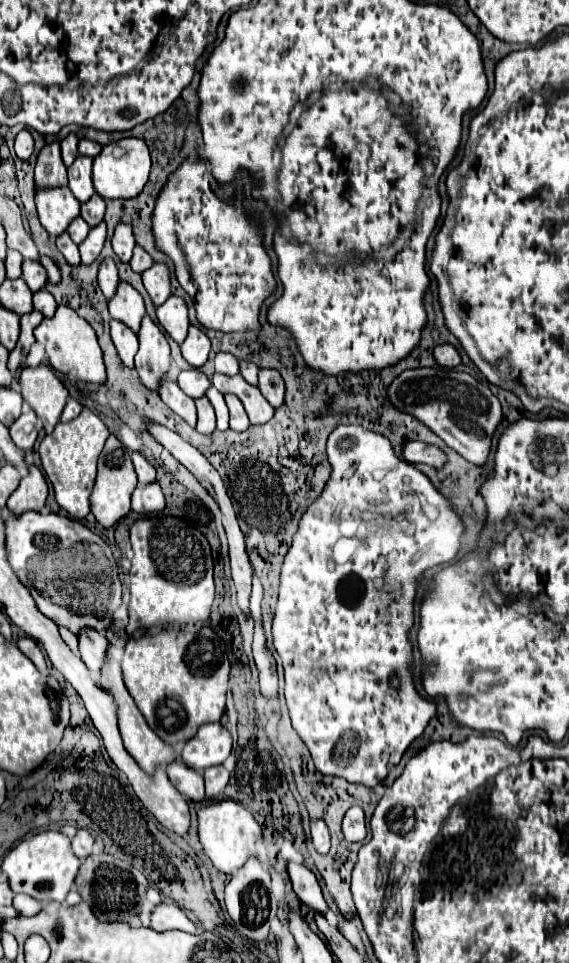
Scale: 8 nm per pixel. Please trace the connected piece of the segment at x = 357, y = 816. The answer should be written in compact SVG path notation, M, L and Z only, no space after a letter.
M349 808L343 818L343 836L347 842L363 842L367 836L365 814L361 808Z

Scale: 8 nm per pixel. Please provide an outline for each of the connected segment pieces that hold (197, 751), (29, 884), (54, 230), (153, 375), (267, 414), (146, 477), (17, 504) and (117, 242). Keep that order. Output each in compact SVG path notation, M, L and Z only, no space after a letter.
M203 724L199 732L185 744L181 760L185 766L203 772L209 766L223 764L231 754L231 736L219 724Z
M45 830L17 844L3 858L1 868L7 874L9 886L15 894L29 894L41 902L47 902L47 900L63 902L75 882L79 866L81 866L81 860L73 854L71 840L57 830Z
M69 188L37 190L35 204L43 228L53 238L61 236L67 230L71 220L79 216L79 206L81 206Z
M145 316L139 330L139 352L135 354L135 370L145 388L157 392L163 376L169 372L171 352L167 338L155 326L155 322Z
M215 374L211 378L211 384L215 388L219 388L219 392L223 392L223 394L227 394L227 392L235 394L243 402L243 406L245 406L245 410L249 414L251 424L265 424L265 422L269 422L273 418L275 408L265 400L261 390L257 386L247 384L241 374L239 376Z
M133 452L131 459L133 464L135 464L135 472L137 472L139 484L155 482L155 468L145 460L145 456L141 456L139 452Z
M31 464L29 472L21 478L17 490L9 496L7 508L11 508L13 512L29 512L29 510L39 512L45 506L45 498L47 498L47 480L43 472L35 464Z
M119 224L115 228L115 234L113 234L113 250L115 254L119 256L121 262L129 262L131 256L133 256L133 248L135 248L135 238L133 238L133 230L129 224Z

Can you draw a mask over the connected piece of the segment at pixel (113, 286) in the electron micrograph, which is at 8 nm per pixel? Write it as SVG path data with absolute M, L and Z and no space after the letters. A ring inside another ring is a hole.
M105 258L99 266L99 288L103 290L105 298L111 300L115 296L115 290L117 290L117 284L119 284L119 274L117 274L117 266L111 258Z

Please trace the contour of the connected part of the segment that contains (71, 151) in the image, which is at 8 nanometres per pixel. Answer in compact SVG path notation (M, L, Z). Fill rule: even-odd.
M69 134L67 138L61 140L61 158L65 166L71 166L71 162L77 158L77 142L79 138L75 134Z

